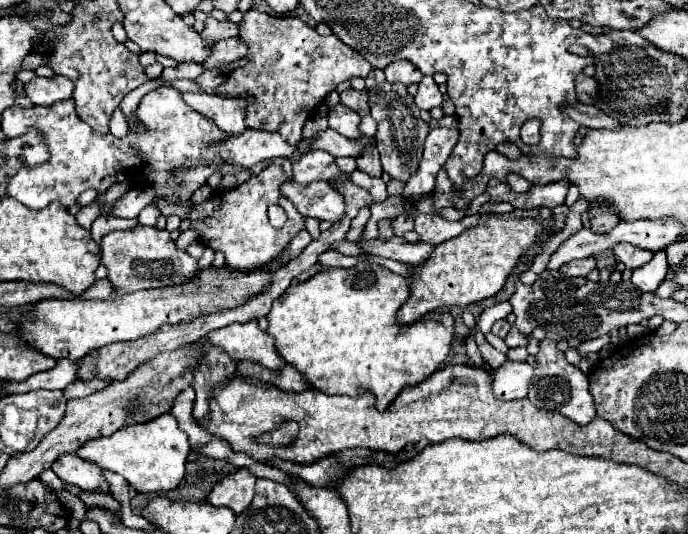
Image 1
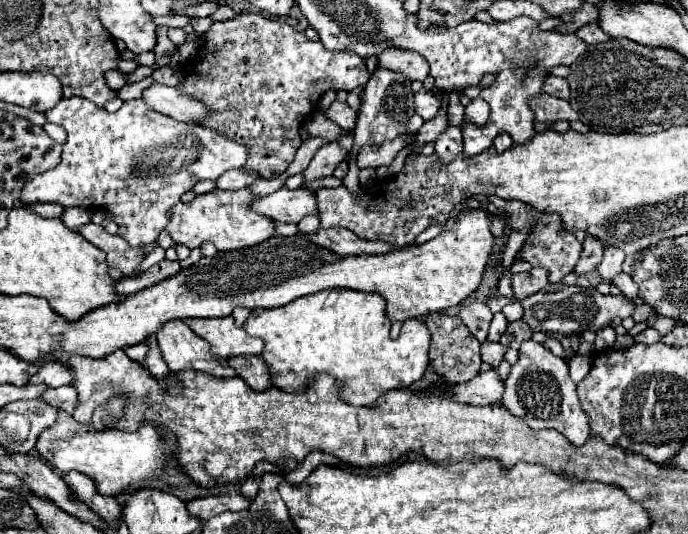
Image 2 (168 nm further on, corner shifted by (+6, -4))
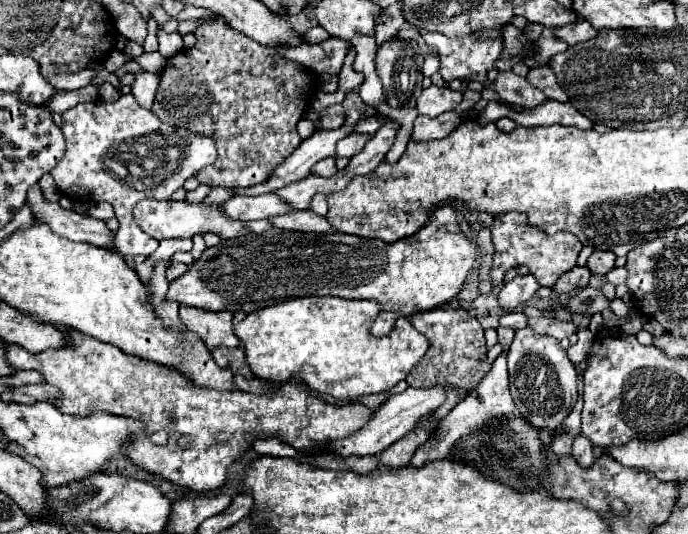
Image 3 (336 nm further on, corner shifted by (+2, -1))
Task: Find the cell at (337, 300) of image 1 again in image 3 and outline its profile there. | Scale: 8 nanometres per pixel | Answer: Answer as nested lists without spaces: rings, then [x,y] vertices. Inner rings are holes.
[[[306,296],[280,302],[258,312],[252,312],[236,326],[236,336],[242,340],[246,350],[246,360],[252,372],[266,382],[286,382],[288,378],[304,380],[312,390],[320,394],[330,394],[338,400],[356,400],[368,394],[388,392],[400,380],[404,380],[410,370],[424,358],[428,350],[428,340],[420,334],[408,318],[398,318],[390,336],[376,338],[370,334],[372,322],[380,314],[380,304],[376,300],[346,300],[334,296]]]

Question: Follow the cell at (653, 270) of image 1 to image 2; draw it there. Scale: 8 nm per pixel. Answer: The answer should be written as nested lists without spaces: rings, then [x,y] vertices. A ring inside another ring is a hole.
[[[618,273],[618,277],[612,279],[612,285],[616,285],[622,291],[622,295],[626,295],[626,297],[632,297],[632,299],[638,297],[638,285],[626,273]]]

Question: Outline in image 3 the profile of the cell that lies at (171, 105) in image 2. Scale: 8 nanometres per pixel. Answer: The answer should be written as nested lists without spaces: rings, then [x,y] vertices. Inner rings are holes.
[[[144,72],[144,74],[138,74],[136,76],[136,80],[132,84],[132,94],[134,94],[134,98],[136,98],[136,102],[140,106],[150,108],[154,104],[158,86],[160,86],[160,74]]]

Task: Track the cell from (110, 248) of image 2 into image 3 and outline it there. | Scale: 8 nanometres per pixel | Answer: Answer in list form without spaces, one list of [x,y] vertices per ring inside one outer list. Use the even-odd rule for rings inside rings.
[[[38,186],[30,188],[28,202],[38,222],[48,224],[58,236],[64,236],[72,242],[88,242],[100,248],[114,248],[114,234],[108,230],[104,220],[82,216],[78,212],[64,210],[60,204],[46,202]]]

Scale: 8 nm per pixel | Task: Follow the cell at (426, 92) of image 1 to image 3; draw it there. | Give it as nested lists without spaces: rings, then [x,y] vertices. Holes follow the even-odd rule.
[[[430,86],[420,94],[416,110],[418,110],[418,114],[436,118],[438,114],[452,110],[460,100],[462,100],[462,92],[454,92],[450,88]]]

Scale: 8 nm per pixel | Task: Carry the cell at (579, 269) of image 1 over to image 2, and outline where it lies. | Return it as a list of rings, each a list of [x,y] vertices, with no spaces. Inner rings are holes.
[[[548,213],[548,215],[542,215],[540,219],[536,219],[536,223],[532,225],[532,231],[528,233],[528,237],[520,249],[522,259],[528,261],[532,267],[548,269],[550,283],[560,283],[568,273],[572,273],[574,265],[580,259],[580,253],[582,253],[582,243],[572,233],[562,229],[562,221],[554,213]]]

